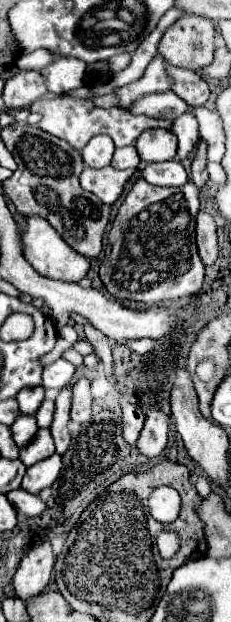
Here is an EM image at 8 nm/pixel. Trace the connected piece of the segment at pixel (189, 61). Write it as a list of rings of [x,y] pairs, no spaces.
[[[180,16],[162,36],[158,52],[172,66],[200,70],[212,62],[214,24],[200,16]]]

